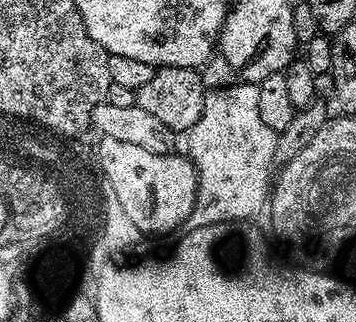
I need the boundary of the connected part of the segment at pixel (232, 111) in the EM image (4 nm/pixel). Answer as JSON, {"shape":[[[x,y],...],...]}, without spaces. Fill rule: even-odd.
{"shape":[[[242,80],[236,81],[236,86],[219,86],[216,90],[213,88],[207,90],[205,96],[205,108],[201,108],[201,120],[197,120],[197,124],[193,124],[191,130],[186,131],[185,138],[187,138],[187,150],[186,153],[191,159],[191,163],[195,165],[195,171],[197,172],[197,196],[195,197],[195,207],[191,213],[189,219],[190,229],[196,230],[202,226],[212,226],[218,222],[225,222],[228,224],[243,224],[246,218],[251,218],[254,214],[264,213],[265,207],[269,202],[269,195],[271,187],[273,185],[273,171],[276,169],[276,162],[274,160],[274,152],[276,151],[276,145],[278,140],[278,133],[273,128],[269,128],[261,121],[261,111],[257,109],[259,91],[258,85],[254,82],[245,82]]]}

